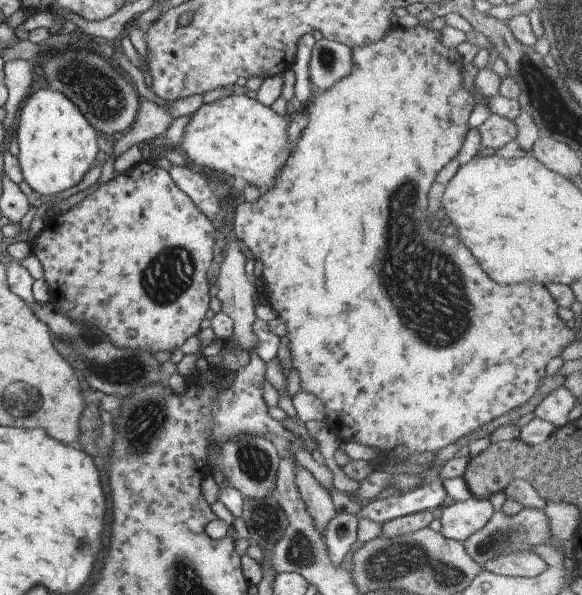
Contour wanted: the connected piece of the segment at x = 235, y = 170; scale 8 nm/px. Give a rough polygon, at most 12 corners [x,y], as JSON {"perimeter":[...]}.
{"perimeter":[[237,92],[201,105],[180,152],[264,193],[290,118]]}

